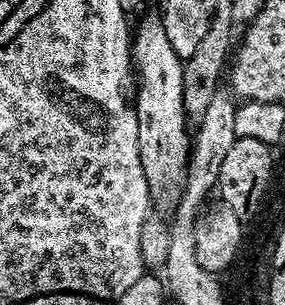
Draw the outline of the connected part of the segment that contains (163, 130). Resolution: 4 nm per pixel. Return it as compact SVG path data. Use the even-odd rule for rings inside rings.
M159 20L148 21L140 30L135 30L134 40L132 43L132 60L134 62L134 73L140 76L140 90L137 91L136 97L134 93L134 108L136 110L136 118L138 119L138 143L140 144L140 158L142 159L142 171L146 175L146 183L148 184L148 192L151 200L156 201L160 205L169 205L175 207L180 201L180 194L184 189L184 184L188 175L188 161L189 152L193 145L193 138L190 136L190 129L188 133L188 125L190 126L190 118L184 111L184 104L182 103L182 71L184 70L184 61L174 51L174 47L170 47L170 39L166 39L166 31L163 24Z

